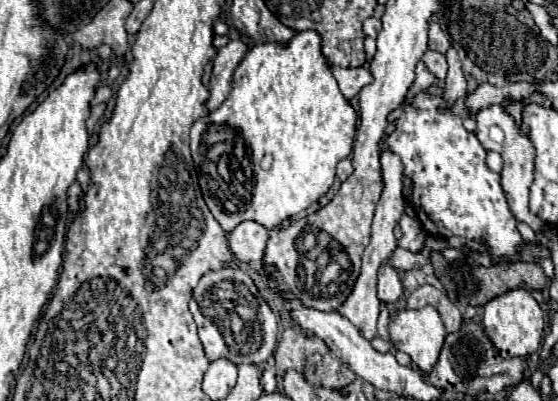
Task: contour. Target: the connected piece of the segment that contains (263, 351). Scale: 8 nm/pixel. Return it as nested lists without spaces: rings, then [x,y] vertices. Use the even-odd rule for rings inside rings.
[[[224,268],[216,272],[208,272],[202,276],[198,286],[194,288],[192,300],[190,300],[190,312],[196,320],[198,334],[204,346],[204,354],[208,360],[216,358],[228,358],[232,364],[260,364],[266,362],[278,342],[278,322],[272,312],[272,308],[266,304],[262,294],[258,292],[252,278],[234,268]],[[234,306],[250,306],[250,330],[246,330],[246,338],[234,338],[230,330],[230,316],[234,314]]]

